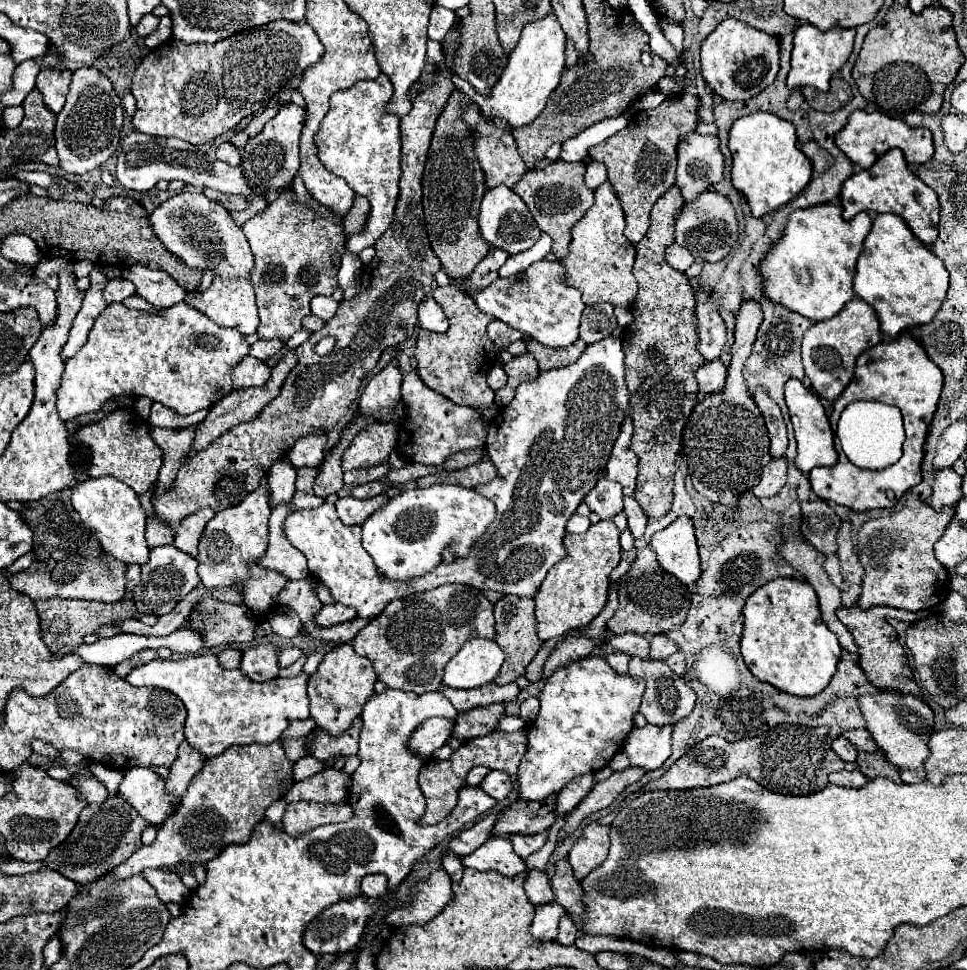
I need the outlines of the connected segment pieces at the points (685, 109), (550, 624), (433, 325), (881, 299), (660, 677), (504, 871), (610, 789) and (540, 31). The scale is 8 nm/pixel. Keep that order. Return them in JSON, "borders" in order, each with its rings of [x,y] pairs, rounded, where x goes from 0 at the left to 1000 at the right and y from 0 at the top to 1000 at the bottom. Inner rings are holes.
{"borders":[[[[713,96],[692,100],[679,112],[657,116],[644,135],[609,154],[609,162],[628,172],[630,189],[634,191],[646,220],[646,244],[655,253],[661,251],[671,236],[671,220],[675,209],[698,191],[700,147],[704,139],[719,135],[721,108],[723,102]]],[[[634,535],[611,541],[603,552],[586,549],[582,560],[586,566],[586,574],[568,587],[564,599],[551,615],[555,657],[559,657],[562,661],[580,659],[590,648],[603,648],[619,634],[619,630],[628,622],[630,591],[638,585],[642,576],[640,545]]],[[[448,306],[440,308],[433,314],[433,335],[448,343],[460,343],[464,339],[464,331]]],[[[923,220],[907,222],[886,267],[882,298],[905,319],[913,345],[926,349],[942,335],[961,333],[971,321],[979,296],[981,281],[975,269],[940,238],[938,230]]],[[[657,675],[650,681],[650,696],[667,700],[667,704],[669,704],[669,710],[667,710],[665,721],[663,721],[661,735],[665,735],[667,741],[673,747],[681,747],[681,749],[684,747],[698,747],[700,743],[704,743],[706,739],[710,739],[713,733],[717,733],[719,721],[721,721],[719,712],[715,708],[710,708],[710,704],[706,702],[706,698],[698,696],[688,681],[675,681],[675,679],[665,681],[665,679],[661,679]]],[[[510,861],[502,871],[497,871],[493,877],[489,877],[483,884],[477,884],[479,894],[489,894],[497,898],[514,898],[518,902],[537,902],[541,900],[543,888],[531,877],[526,863],[514,863]]],[[[648,791],[644,795],[636,795],[632,801],[628,801],[626,805],[615,807],[615,811],[611,813],[611,818],[588,838],[586,842],[586,851],[582,853],[582,857],[578,859],[578,867],[584,865],[586,861],[590,861],[590,857],[595,857],[595,853],[601,848],[603,842],[611,840],[613,836],[622,836],[626,832],[630,832],[636,822],[653,807],[661,805],[667,799],[667,795],[663,795],[663,791]]],[[[568,13],[566,18],[551,22],[541,28],[539,40],[533,46],[531,55],[526,57],[524,69],[520,77],[508,92],[506,100],[489,98],[489,104],[502,114],[502,121],[508,125],[520,125],[524,133],[537,133],[553,125],[553,121],[562,114],[566,100],[576,90],[580,75],[584,71],[584,34],[576,24],[574,15]]]]}

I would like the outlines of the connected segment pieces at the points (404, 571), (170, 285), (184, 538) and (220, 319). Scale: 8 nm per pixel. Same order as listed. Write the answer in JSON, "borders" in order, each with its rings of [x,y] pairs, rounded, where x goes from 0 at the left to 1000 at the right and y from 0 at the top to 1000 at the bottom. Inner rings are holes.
{"borders":[[[[448,500],[442,504],[427,504],[417,506],[411,512],[402,514],[394,521],[386,531],[373,541],[375,545],[375,564],[388,576],[390,587],[402,597],[421,597],[421,595],[435,595],[450,587],[456,580],[456,570],[460,564],[466,564],[471,574],[483,572],[487,562],[502,549],[506,539],[512,535],[512,521],[495,510],[491,504],[481,504],[475,500]]],[[[138,273],[125,279],[125,286],[133,288],[142,296],[142,304],[152,308],[160,316],[179,316],[181,312],[189,310],[191,300],[185,296],[171,279],[152,277],[150,273]]],[[[212,523],[212,525],[208,525],[208,527],[204,527],[204,529],[191,533],[191,535],[183,541],[179,562],[181,562],[185,568],[189,568],[189,570],[193,570],[193,572],[198,572],[198,574],[204,574],[206,554],[208,554],[212,541],[216,539],[216,535],[218,535],[220,531],[222,531],[222,529],[220,529],[216,523]]],[[[220,288],[218,296],[210,302],[195,302],[191,306],[191,312],[198,312],[198,316],[212,323],[218,331],[222,331],[229,337],[241,337],[249,341],[251,345],[262,345],[268,337],[266,327],[266,314],[264,314],[264,300],[257,290],[253,288]]]]}

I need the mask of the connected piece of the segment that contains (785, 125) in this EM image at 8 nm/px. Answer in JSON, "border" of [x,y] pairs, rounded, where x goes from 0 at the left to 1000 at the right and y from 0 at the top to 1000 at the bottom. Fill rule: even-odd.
{"border":[[[779,116],[756,129],[754,156],[758,160],[756,189],[772,205],[779,224],[789,224],[822,205],[837,189],[839,166],[826,154],[822,131],[799,116]]]}

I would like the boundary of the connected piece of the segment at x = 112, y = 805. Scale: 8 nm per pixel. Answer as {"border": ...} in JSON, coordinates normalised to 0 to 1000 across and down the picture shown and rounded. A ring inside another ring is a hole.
{"border":[[[125,820],[113,822],[104,830],[90,830],[84,836],[82,846],[69,867],[65,867],[63,873],[57,873],[44,888],[44,892],[61,898],[82,912],[90,912],[104,900],[113,900],[117,898],[117,894],[129,890],[129,886],[133,886],[133,881],[138,881],[146,873],[146,857],[154,851],[156,848],[144,842],[142,836],[125,824]]]}

